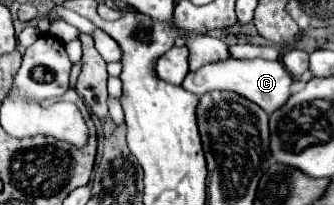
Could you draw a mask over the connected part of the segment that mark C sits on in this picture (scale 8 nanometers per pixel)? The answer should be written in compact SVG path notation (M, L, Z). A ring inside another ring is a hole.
M224 59L216 63L208 63L200 67L198 71L190 71L186 79L182 81L182 87L198 97L210 91L232 91L236 95L242 95L244 99L260 105L266 113L276 111L280 103L288 99L292 93L292 75L284 71L284 65L280 61L264 61L264 59Z

